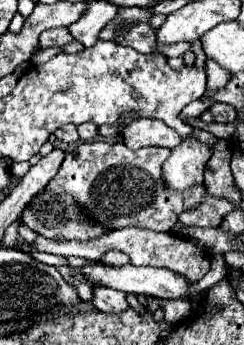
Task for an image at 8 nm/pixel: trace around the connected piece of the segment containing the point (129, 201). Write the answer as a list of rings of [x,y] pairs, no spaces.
[[[92,141],[78,143],[74,151],[66,153],[66,159],[48,183],[48,193],[68,193],[88,213],[88,219],[96,221],[104,229],[144,227],[152,231],[170,231],[178,221],[178,213],[204,201],[204,187],[198,185],[190,191],[168,193],[162,181],[162,163],[170,157],[168,147],[144,147],[138,151],[128,149],[124,143]]]

